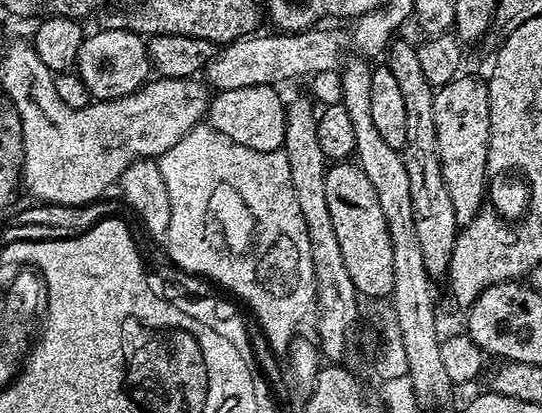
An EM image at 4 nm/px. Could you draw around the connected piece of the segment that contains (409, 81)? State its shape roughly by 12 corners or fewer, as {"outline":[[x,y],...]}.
{"outline":[[394,39],[387,66],[405,107],[399,149],[415,238],[444,277],[459,225],[443,182],[434,85],[417,49]]}

